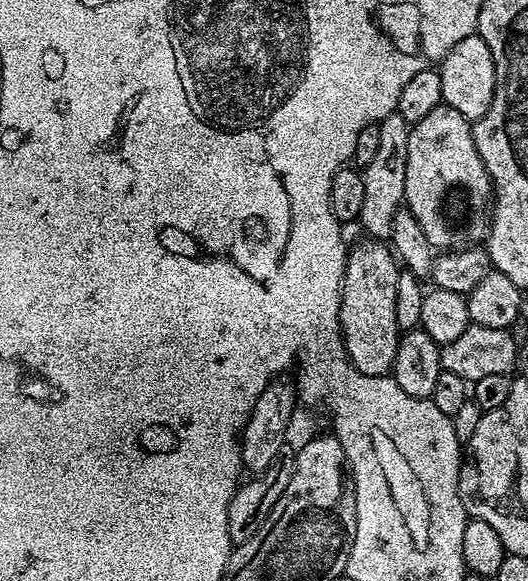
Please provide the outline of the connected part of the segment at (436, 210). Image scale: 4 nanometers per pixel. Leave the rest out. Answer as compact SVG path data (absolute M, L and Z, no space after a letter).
M446 104L433 108L425 120L411 127L403 201L439 252L474 247L484 241L489 229L493 187L473 144L471 127L469 119Z

